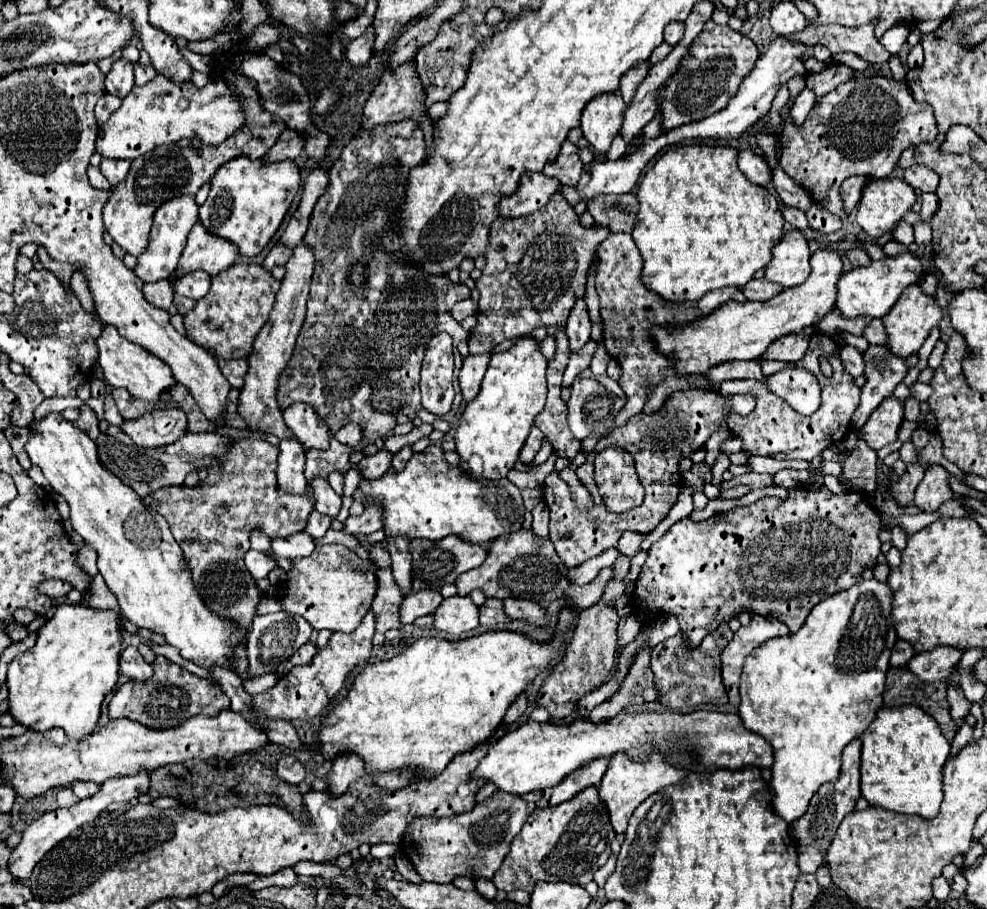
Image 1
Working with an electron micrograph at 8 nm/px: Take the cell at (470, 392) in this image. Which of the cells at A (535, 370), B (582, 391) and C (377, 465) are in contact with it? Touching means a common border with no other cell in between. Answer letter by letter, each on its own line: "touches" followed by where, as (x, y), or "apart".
A: touches (481, 381)
B: apart
C: apart

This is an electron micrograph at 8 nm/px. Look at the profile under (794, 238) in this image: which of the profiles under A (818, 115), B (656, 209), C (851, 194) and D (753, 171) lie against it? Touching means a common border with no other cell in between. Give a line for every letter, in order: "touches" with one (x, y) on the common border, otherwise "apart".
A: apart
B: touches (771, 251)
C: apart
D: apart

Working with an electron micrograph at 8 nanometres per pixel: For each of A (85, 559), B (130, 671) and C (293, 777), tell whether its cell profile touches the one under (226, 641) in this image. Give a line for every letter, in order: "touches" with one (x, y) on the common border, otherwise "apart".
A: touches (97, 554)
B: apart
C: apart

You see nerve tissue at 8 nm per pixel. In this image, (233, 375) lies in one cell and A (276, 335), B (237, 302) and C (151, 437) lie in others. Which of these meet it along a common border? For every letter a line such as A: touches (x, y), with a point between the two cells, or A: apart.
A: touches (245, 374)
B: touches (230, 359)
C: apart

